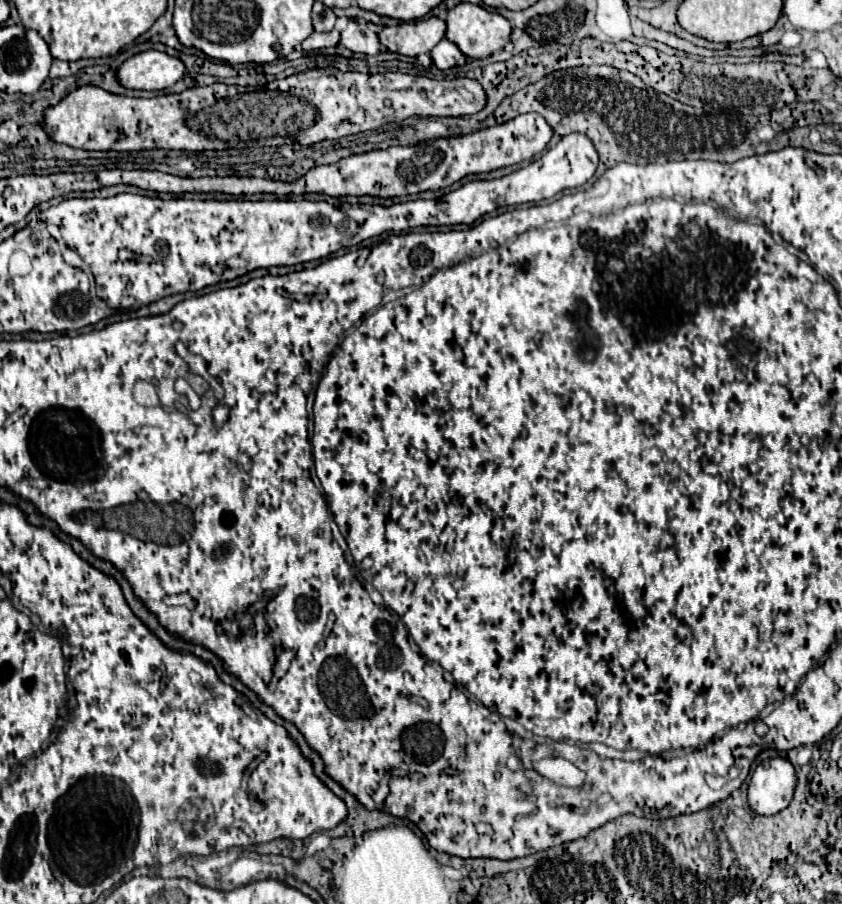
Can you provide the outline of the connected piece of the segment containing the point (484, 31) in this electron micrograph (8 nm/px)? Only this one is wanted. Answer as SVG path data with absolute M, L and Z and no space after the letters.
M457 4L447 12L447 40L455 42L469 58L487 58L493 52L505 48L511 36L511 24L497 12L487 12L477 4Z

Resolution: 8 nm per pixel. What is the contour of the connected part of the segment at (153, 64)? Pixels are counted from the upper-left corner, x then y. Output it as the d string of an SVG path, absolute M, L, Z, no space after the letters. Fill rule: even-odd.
M147 50L125 60L117 70L117 80L125 88L163 90L181 80L185 72L187 68L179 58L159 50Z

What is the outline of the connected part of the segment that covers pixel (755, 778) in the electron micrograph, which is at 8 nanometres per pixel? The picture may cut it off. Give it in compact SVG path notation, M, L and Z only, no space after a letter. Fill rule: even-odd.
M785 758L761 762L749 782L749 806L757 814L771 816L789 806L797 784L795 768Z

